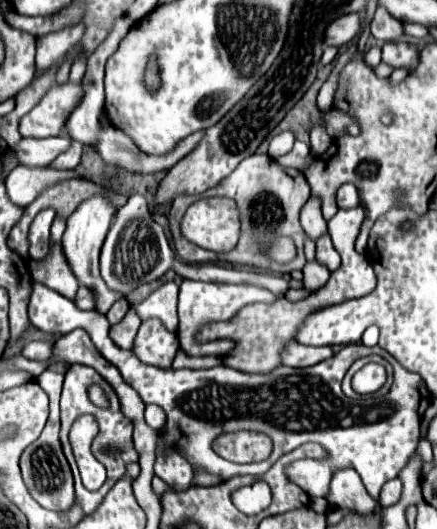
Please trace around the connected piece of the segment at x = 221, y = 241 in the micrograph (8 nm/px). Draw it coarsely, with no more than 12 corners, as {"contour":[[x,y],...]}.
{"contour":[[210,197],[184,215],[188,241],[214,253],[236,247],[234,201]]}

